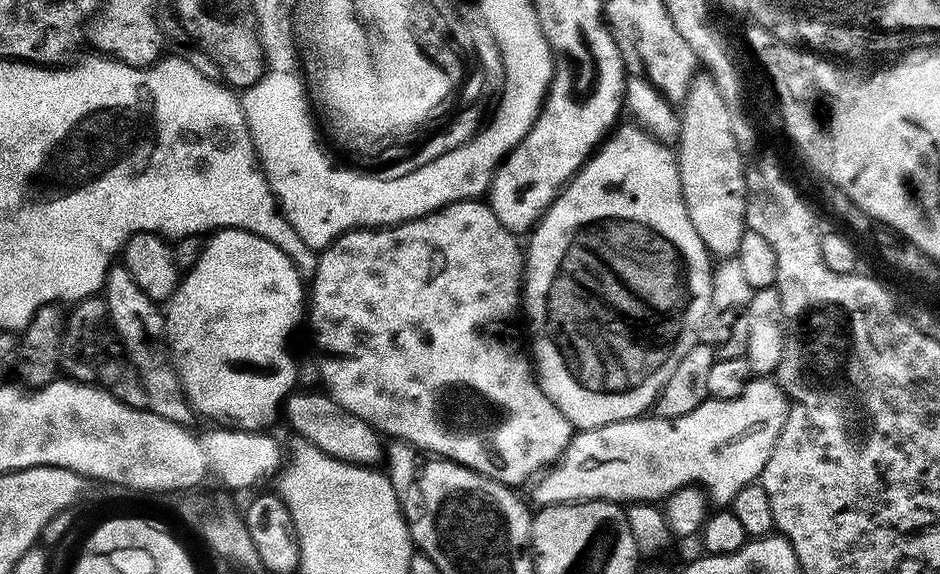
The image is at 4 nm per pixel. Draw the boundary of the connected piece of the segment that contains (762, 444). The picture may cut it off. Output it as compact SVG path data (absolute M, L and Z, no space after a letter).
M776 378L753 379L752 385L738 398L710 399L698 406L694 414L686 414L673 420L637 418L617 424L603 424L601 428L580 430L584 432L577 431L563 456L535 481L537 484L532 492L531 503L537 509L553 508L556 504L589 504L592 500L603 500L621 506L647 504L664 502L683 488L699 486L710 497L713 505L731 505L733 498L742 489L759 481L788 421L792 402L788 398L785 385L772 379Z

